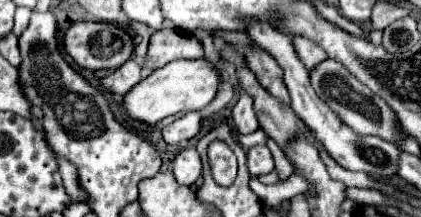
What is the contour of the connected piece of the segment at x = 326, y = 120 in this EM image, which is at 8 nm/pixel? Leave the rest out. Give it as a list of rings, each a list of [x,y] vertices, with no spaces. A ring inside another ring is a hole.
[[[246,20],[246,24],[248,24],[250,40],[254,44],[258,44],[260,48],[264,48],[268,54],[272,54],[278,60],[278,64],[284,68],[284,82],[288,86],[288,92],[292,98],[292,110],[296,112],[296,116],[312,130],[316,140],[326,148],[326,152],[342,168],[362,170],[374,178],[390,178],[390,176],[398,174],[398,148],[396,148],[396,144],[380,140],[378,136],[360,136],[360,134],[352,132],[352,128],[348,128],[342,120],[336,120],[336,112],[328,112],[328,104],[324,104],[324,100],[320,100],[316,96],[316,92],[312,92],[308,70],[304,68],[304,64],[296,56],[292,40],[288,36],[284,36],[282,32],[276,32],[270,24],[256,24],[256,20]]]

